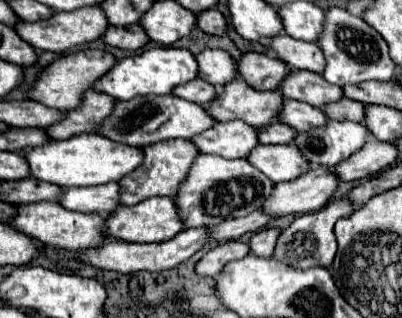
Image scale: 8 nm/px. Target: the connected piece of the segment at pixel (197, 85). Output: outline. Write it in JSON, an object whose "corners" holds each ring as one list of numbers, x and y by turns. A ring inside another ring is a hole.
{"corners":[[192,79,188,83,174,87,172,95,182,97,182,99,192,101,192,103,198,103,198,105,206,105,206,103,210,103,210,99,214,99,216,89,214,89,214,85,206,83,204,79]]}

